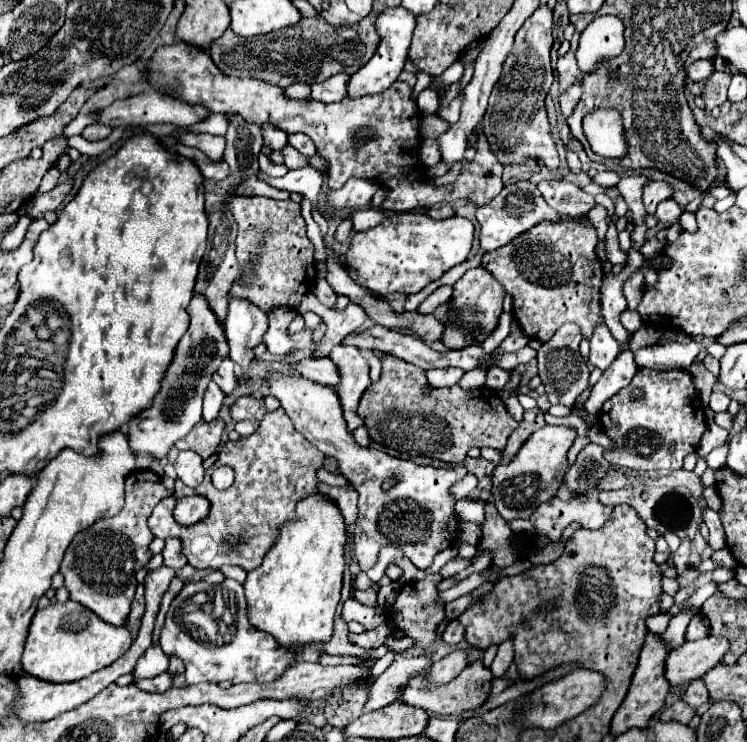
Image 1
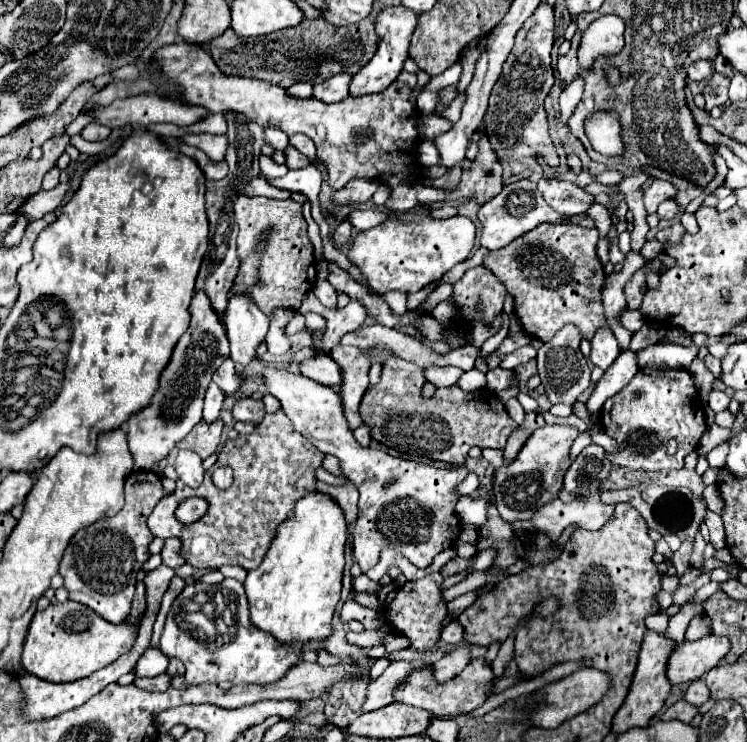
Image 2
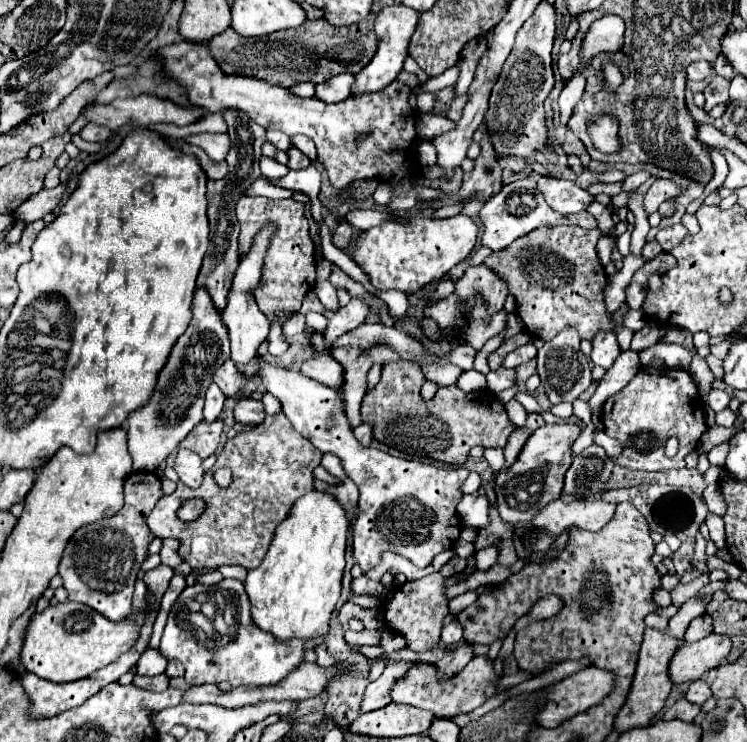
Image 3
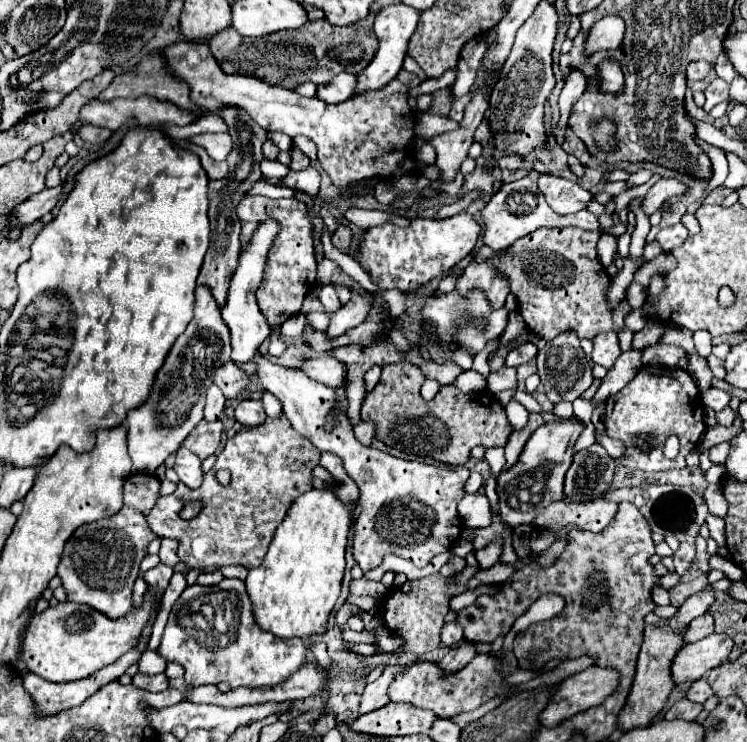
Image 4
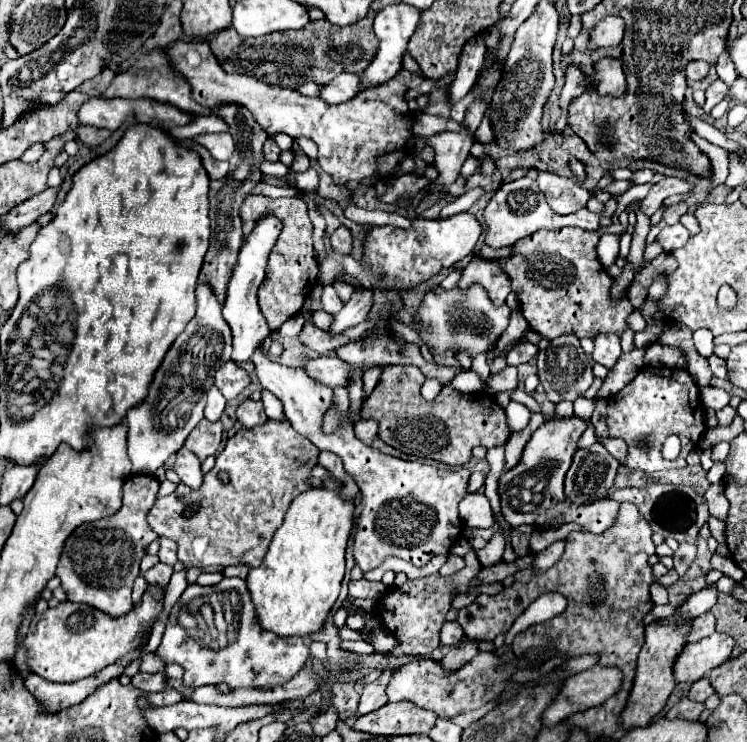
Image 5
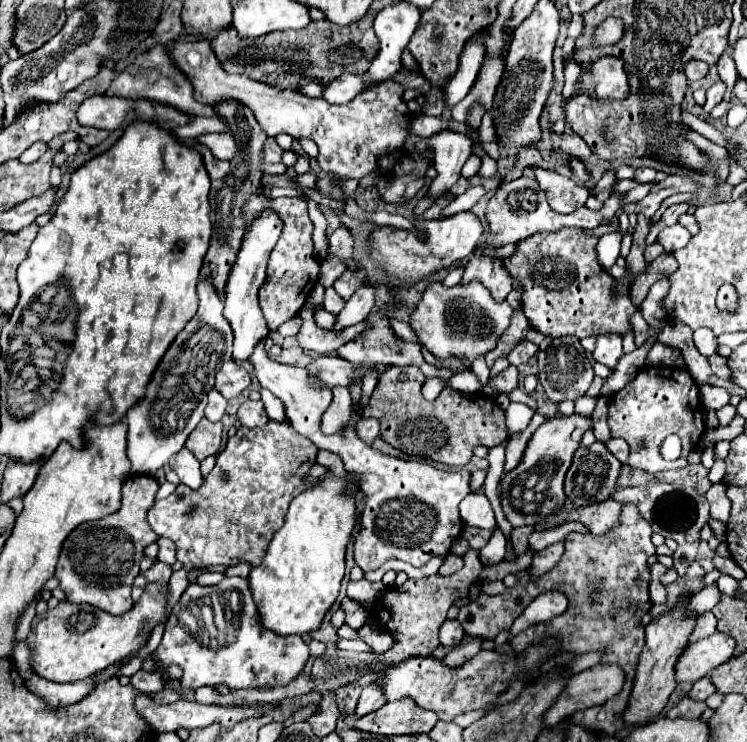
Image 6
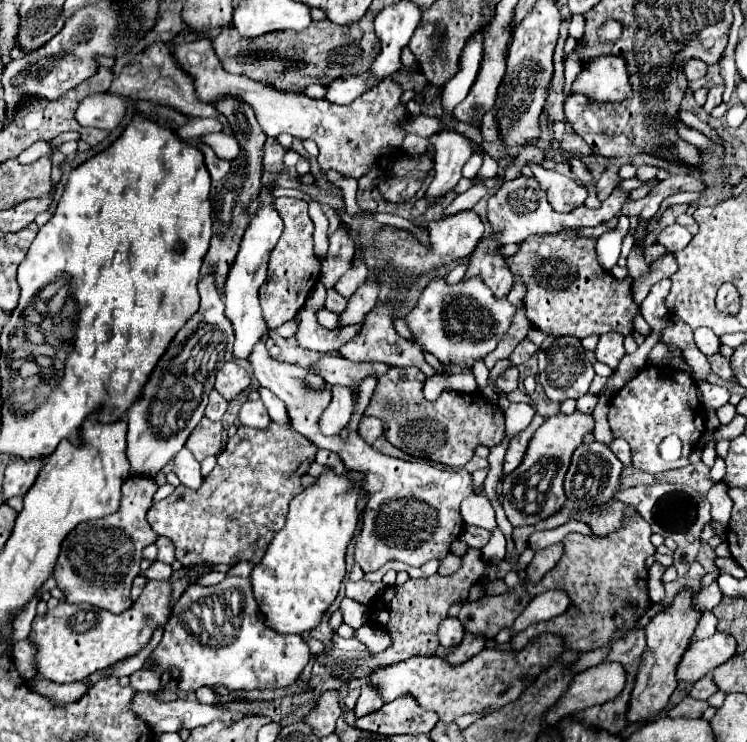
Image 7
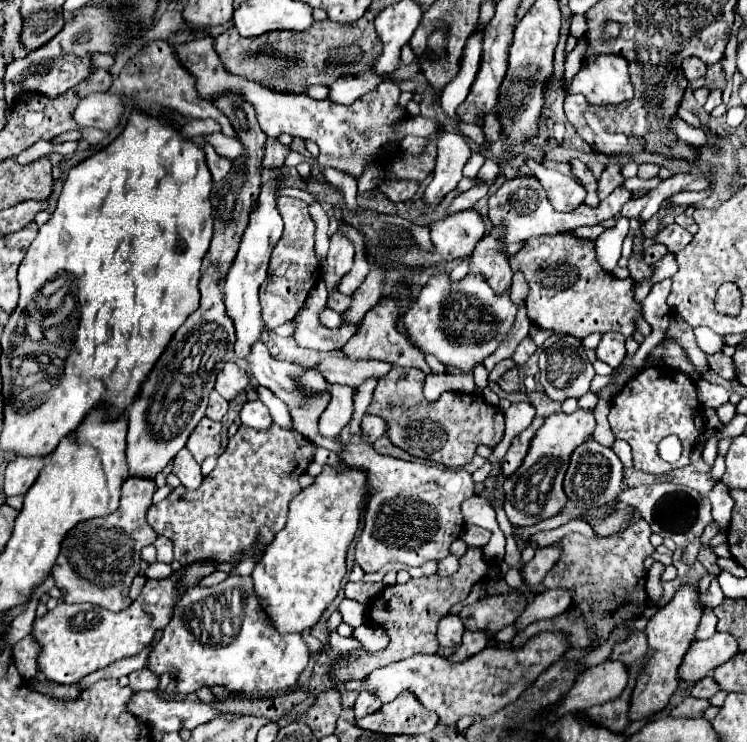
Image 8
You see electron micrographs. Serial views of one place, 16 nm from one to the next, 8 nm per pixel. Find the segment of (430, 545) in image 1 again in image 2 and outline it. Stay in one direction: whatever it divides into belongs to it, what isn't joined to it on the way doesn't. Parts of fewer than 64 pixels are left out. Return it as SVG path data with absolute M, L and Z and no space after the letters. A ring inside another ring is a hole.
M266 368L264 384L270 394L280 400L294 428L320 452L336 456L344 476L358 488L360 512L352 530L352 538L354 558L362 572L368 572L378 562L382 548L394 548L402 552L416 568L428 568L438 552L450 548L458 540L460 520L454 512L458 500L452 490L466 478L468 470L464 466L424 466L394 458L376 448L364 448L356 444L352 432L348 432L348 422L344 420L340 408L340 396L336 396L334 388L308 380L302 374ZM386 482L390 482L388 488L384 488Z

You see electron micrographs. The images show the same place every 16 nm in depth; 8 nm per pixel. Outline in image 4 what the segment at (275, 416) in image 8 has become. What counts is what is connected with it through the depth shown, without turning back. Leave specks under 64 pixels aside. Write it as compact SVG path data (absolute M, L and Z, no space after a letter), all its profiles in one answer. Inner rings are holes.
M264 392L262 396L262 402L264 402L264 408L266 408L266 414L268 416L280 416L282 414L282 404L276 396L272 396L270 392Z

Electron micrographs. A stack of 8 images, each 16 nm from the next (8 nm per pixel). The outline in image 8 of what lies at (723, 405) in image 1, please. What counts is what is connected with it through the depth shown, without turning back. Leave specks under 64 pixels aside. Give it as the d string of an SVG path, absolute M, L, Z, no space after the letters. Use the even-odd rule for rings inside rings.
M698 380L696 382L696 388L698 388L698 396L700 396L700 402L702 406L706 408L720 408L722 404L728 402L730 398L730 392L724 388L724 386L718 386L718 384L710 384L708 380Z

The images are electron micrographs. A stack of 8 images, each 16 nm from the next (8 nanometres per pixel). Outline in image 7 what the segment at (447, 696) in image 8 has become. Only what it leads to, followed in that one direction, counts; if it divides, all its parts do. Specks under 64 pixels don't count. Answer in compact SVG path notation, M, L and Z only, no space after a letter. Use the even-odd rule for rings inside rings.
M544 634L538 644L530 642L522 652L502 652L502 650L482 650L468 662L460 666L448 666L436 656L412 656L408 660L374 670L370 686L376 686L384 702L392 702L400 696L412 696L422 708L438 714L442 722L454 722L458 716L468 712L494 712L504 704L514 702L520 692L536 680L536 676L548 666L550 660L562 654L562 640Z

